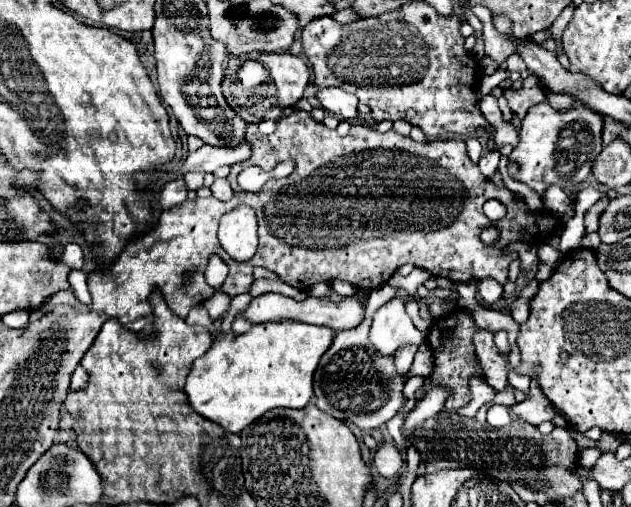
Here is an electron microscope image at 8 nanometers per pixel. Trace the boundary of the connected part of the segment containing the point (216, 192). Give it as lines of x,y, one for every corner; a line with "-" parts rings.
216,179
210,189
212,189
212,195
214,195
216,199
220,199
220,201
228,201
228,199
232,199
232,195
234,195
228,179

